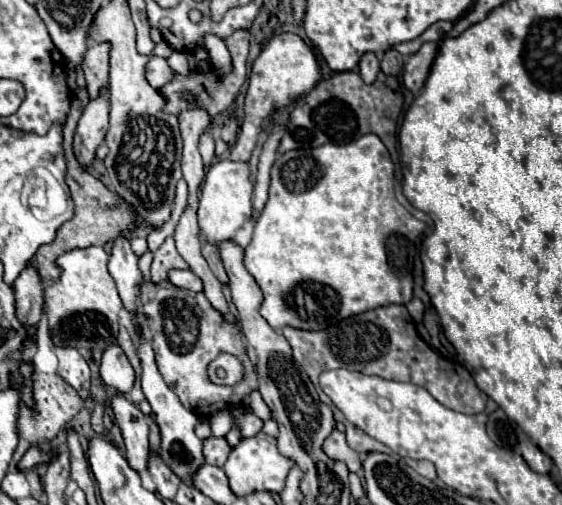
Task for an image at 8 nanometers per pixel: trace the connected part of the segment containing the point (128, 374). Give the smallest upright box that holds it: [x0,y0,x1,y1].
[101,345,135,395]

